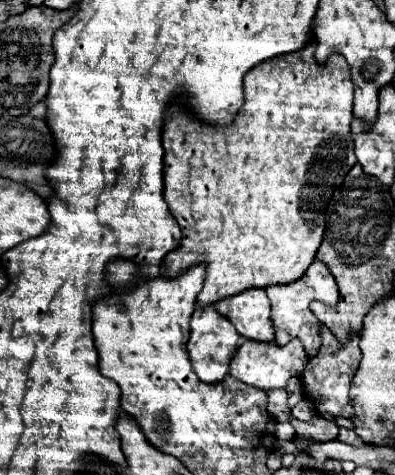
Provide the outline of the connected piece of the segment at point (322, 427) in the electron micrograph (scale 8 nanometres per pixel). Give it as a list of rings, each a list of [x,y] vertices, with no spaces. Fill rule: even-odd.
[[[313,416],[309,422],[301,422],[297,418],[289,420],[291,424],[295,424],[295,432],[297,432],[297,446],[301,450],[305,450],[305,442],[307,440],[335,440],[337,438],[337,424],[329,422],[321,416]]]

